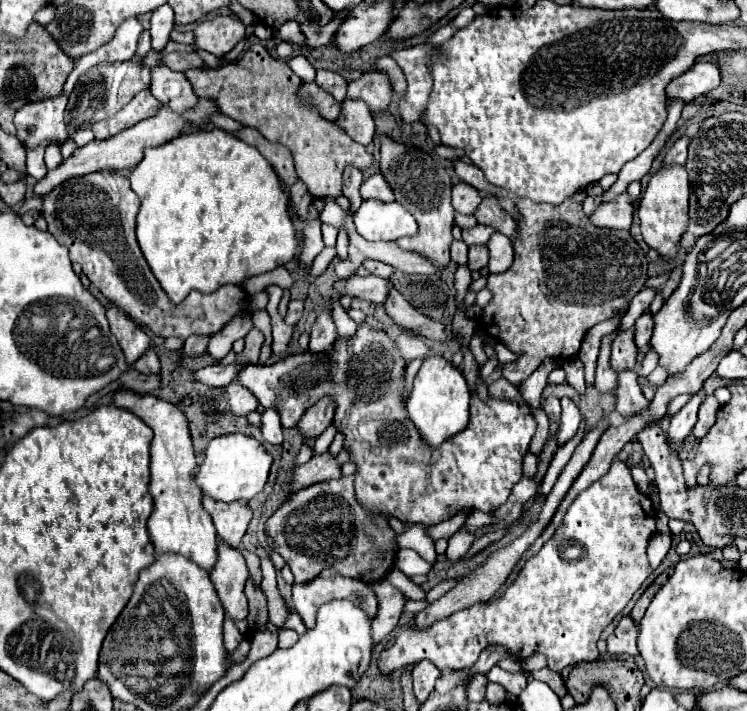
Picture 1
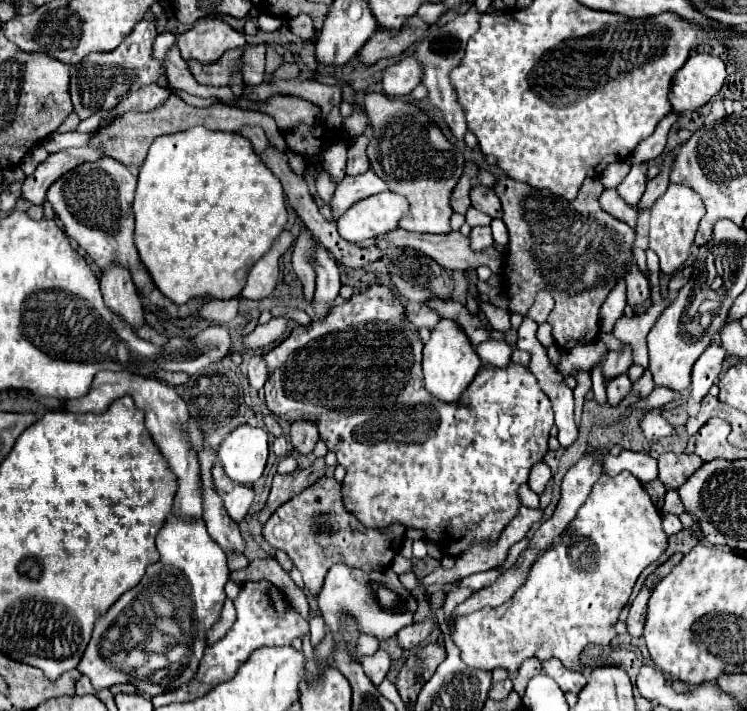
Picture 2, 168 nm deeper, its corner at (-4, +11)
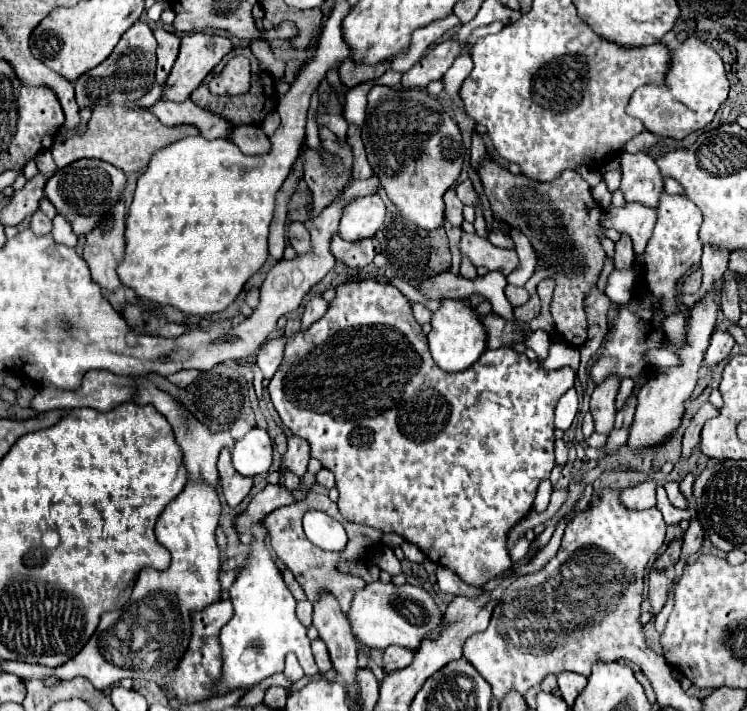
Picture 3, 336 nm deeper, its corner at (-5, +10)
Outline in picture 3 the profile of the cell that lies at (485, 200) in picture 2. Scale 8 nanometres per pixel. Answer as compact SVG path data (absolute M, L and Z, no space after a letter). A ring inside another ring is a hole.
M463 180L461 184L457 184L455 192L457 192L457 198L459 198L463 204L471 204L471 206L479 204L479 194L473 190L473 184L471 184L469 180Z

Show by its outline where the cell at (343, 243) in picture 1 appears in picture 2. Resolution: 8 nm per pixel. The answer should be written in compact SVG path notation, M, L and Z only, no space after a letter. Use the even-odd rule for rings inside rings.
M364 135L350 141L346 175L362 175L362 173L366 173L370 169L370 161L366 157L366 145L368 145L368 139Z

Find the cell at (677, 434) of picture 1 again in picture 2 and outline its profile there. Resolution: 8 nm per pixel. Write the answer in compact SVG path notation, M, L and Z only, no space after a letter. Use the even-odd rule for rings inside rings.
M714 339L712 345L698 357L696 365L692 367L692 383L688 387L688 395L694 403L700 403L708 389L712 387L714 379L720 375L720 365L726 357L726 351L720 347L720 341Z

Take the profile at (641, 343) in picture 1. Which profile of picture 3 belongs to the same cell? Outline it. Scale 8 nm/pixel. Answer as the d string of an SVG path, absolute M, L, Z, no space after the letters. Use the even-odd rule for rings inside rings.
M621 234L619 242L615 242L615 268L633 268L633 248L631 238L627 234Z

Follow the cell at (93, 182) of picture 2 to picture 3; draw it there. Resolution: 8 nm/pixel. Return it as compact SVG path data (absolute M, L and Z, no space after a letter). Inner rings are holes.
M77 160L57 170L45 184L45 196L53 202L57 212L73 226L77 236L85 236L97 226L97 222L111 210L119 194L125 188L125 174L103 160Z

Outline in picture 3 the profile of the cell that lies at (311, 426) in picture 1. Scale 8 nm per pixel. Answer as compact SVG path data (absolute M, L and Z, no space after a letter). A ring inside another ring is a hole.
M289 436L289 446L287 446L287 452L283 454L283 462L279 466L279 474L281 474L279 484L285 482L283 470L303 476L307 472L307 464L309 464L309 442L305 442L299 436Z

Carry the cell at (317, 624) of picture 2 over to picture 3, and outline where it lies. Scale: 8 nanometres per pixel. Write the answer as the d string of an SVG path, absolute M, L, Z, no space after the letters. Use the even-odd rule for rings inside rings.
M319 638L319 640L313 640L311 642L311 648L313 648L313 656L315 656L315 662L317 662L317 668L319 672L327 672L331 670L331 660L329 660L329 652L327 652L327 646L325 642Z

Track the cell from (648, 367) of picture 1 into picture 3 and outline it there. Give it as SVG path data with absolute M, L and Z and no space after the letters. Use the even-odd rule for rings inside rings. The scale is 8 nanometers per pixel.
M623 380L616 396L616 409L620 410L633 390L633 380Z

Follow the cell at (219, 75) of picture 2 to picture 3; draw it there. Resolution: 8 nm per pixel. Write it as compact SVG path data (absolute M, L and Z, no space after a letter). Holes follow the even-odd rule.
M233 48L233 52L229 54L229 56L235 56L235 54L243 54L243 56L247 56L249 60L251 60L251 68L253 68L253 80L251 80L251 90L247 92L247 94L241 94L241 96L215 96L215 94L211 94L209 92L209 86L205 86L213 76L217 76L219 72L221 72L221 68L223 68L223 62L217 66L217 70L213 70L213 74L209 74L209 78L205 78L205 82L189 96L197 106L201 106L203 110L209 110L209 112L213 112L213 114L219 114L221 118L227 118L231 124L255 124L255 126L259 126L263 120L265 120L265 116L267 114L271 114L275 108L277 108L277 100L279 100L279 96L277 96L277 90L275 90L275 82L273 82L273 76L267 72L267 70L263 70L261 68L261 64L259 64L259 60L251 54L251 50L249 48Z

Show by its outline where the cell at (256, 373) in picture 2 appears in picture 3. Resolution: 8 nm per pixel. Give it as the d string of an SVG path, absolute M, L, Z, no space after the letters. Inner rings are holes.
M277 336L277 338L271 338L269 342L265 342L259 348L259 352L255 356L255 362L261 368L261 372L263 372L265 378L271 378L277 372L281 360L283 360L285 344L287 344L287 338L285 336Z

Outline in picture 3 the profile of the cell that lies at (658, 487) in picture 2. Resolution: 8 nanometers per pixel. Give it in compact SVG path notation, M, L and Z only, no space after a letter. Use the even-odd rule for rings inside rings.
M645 481L636 486L621 488L619 490L619 502L627 510L645 510L656 506L656 483Z

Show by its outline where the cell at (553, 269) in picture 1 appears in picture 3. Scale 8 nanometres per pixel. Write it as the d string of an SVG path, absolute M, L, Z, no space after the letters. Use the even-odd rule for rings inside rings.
M489 156L483 158L479 166L479 176L493 208L495 220L505 220L509 226L521 230L533 244L539 262L535 274L527 280L525 290L529 292L529 302L513 308L513 316L521 322L531 322L535 310L535 288L545 278L555 278L557 286L551 300L551 314L557 332L565 342L573 346L583 346L587 340L587 316L583 310L583 296L597 282L603 270L605 252L597 240L605 230L599 226L601 208L593 200L589 184L573 170L561 172L553 182L537 182L525 176L515 176L507 168L501 168Z

